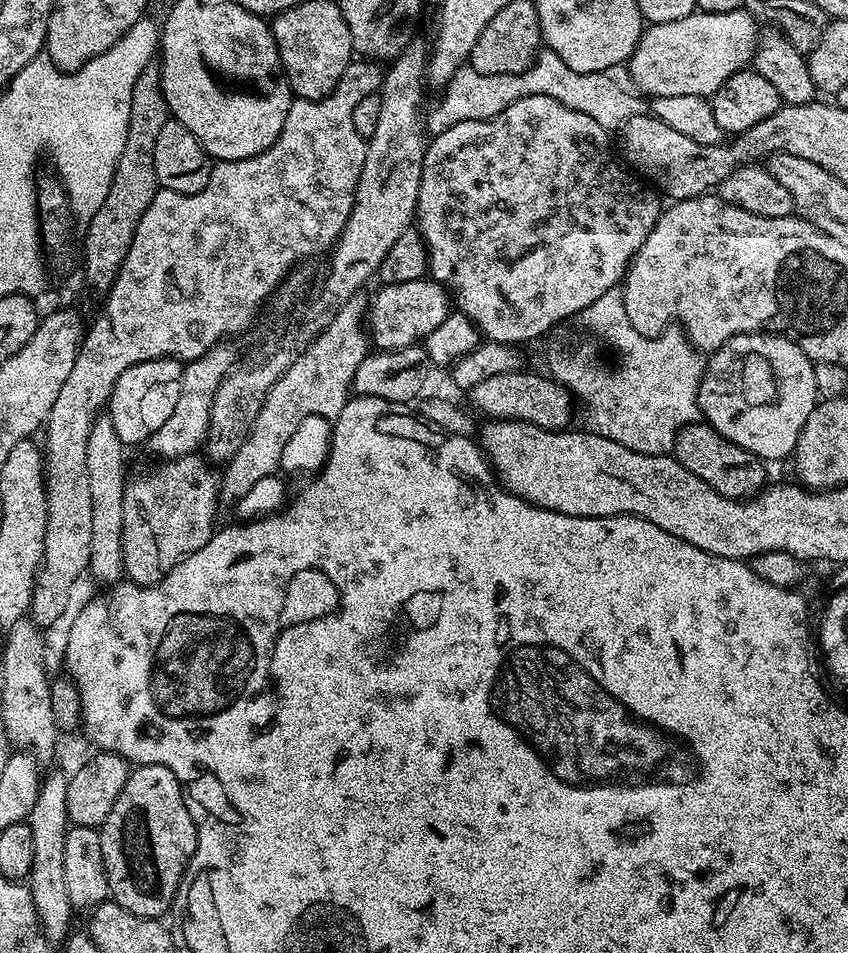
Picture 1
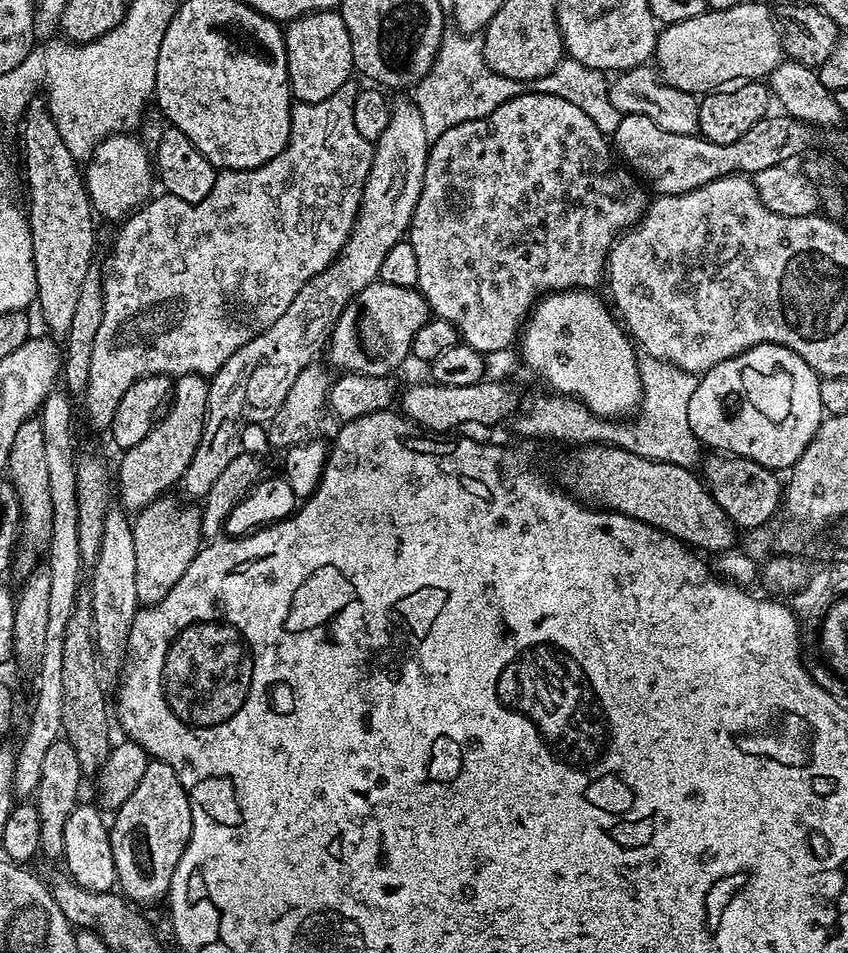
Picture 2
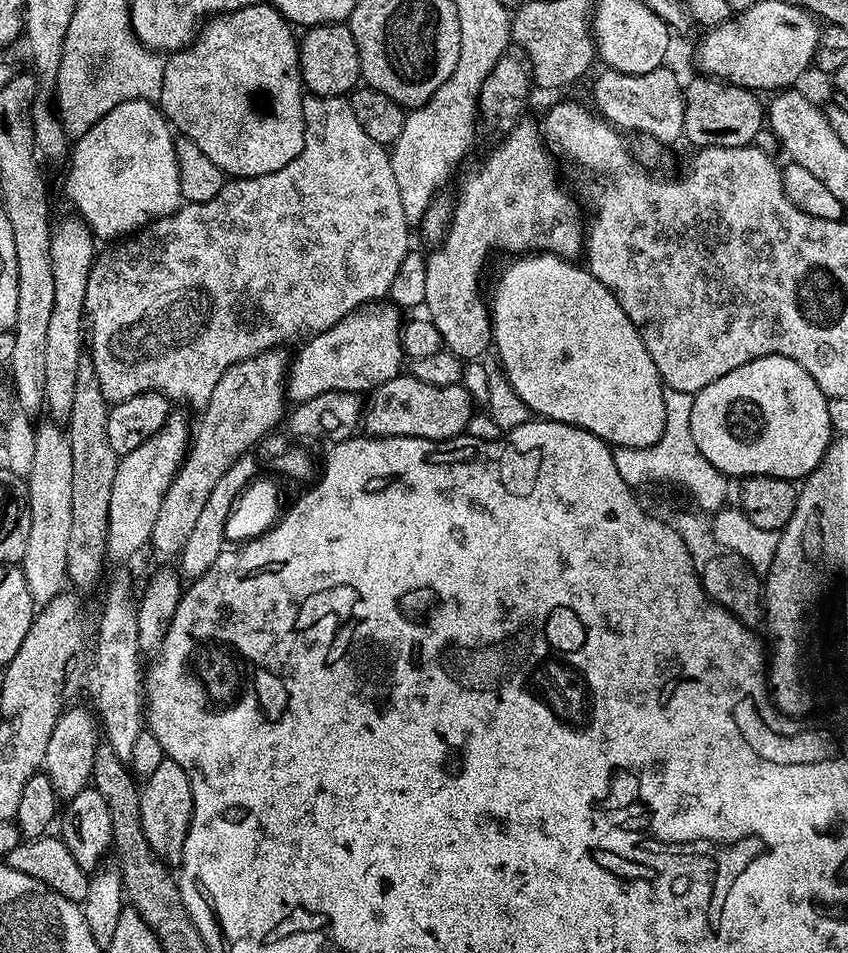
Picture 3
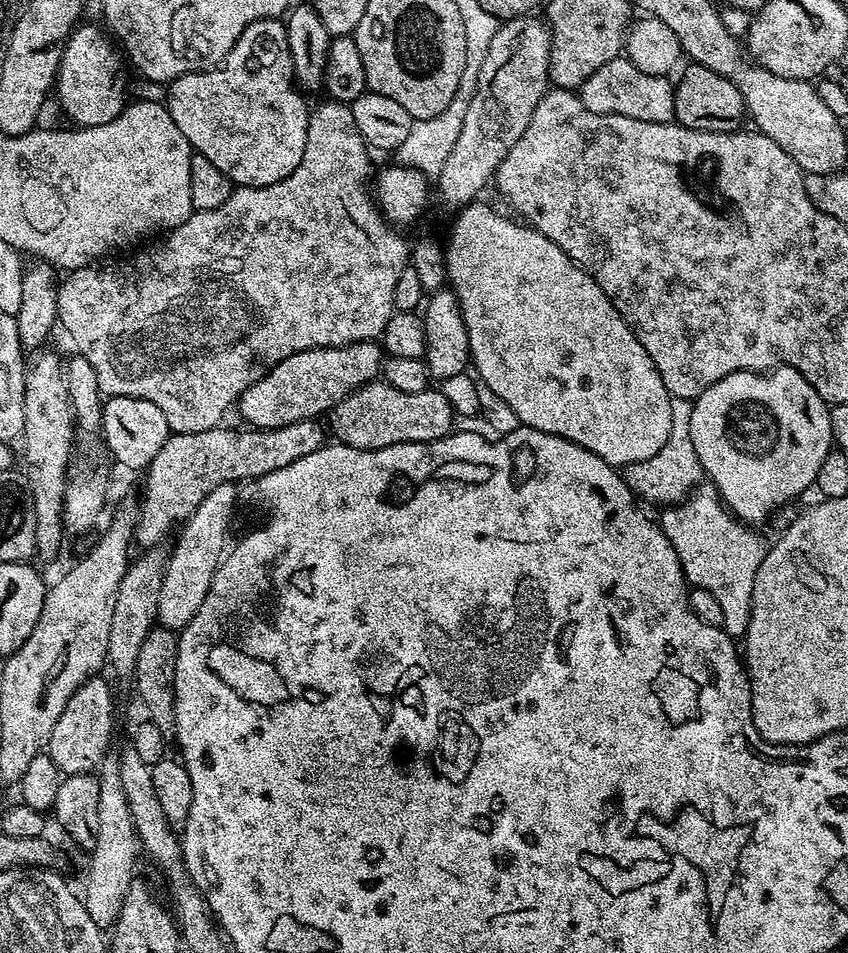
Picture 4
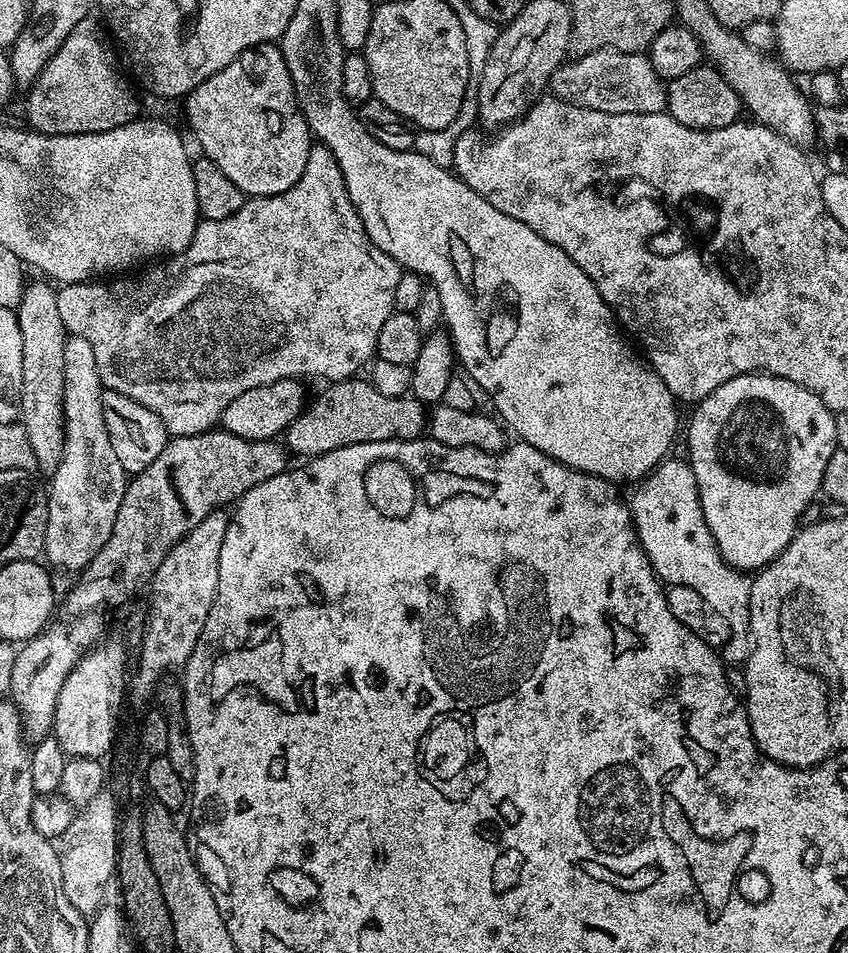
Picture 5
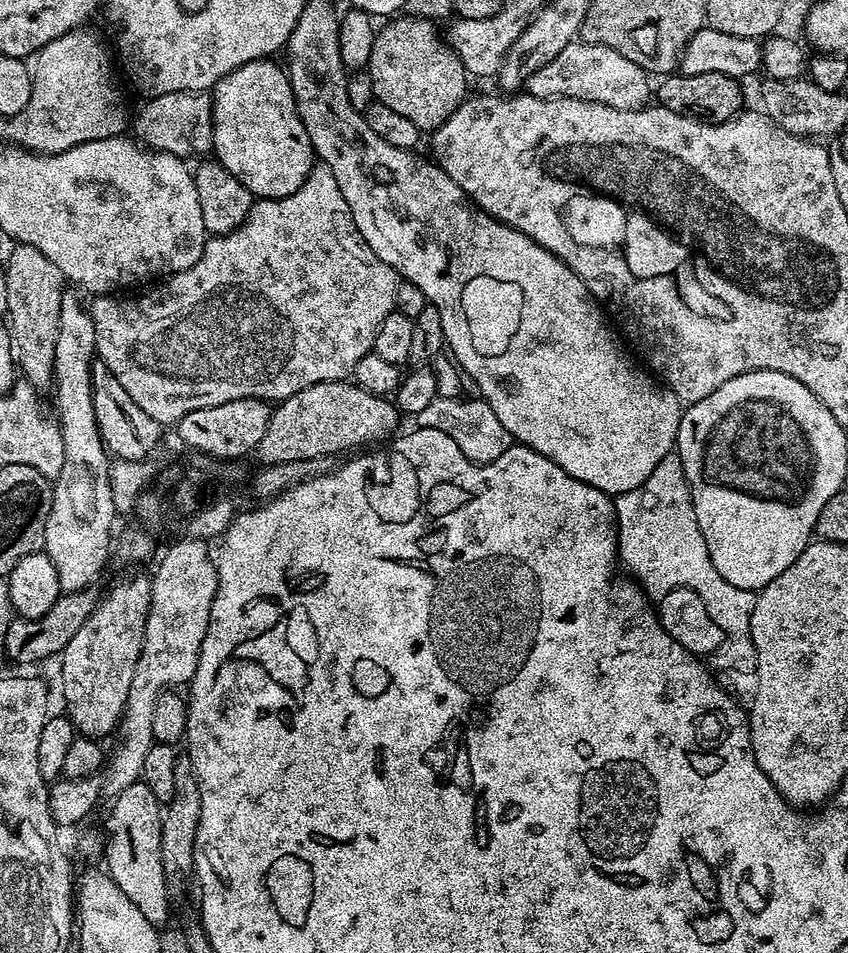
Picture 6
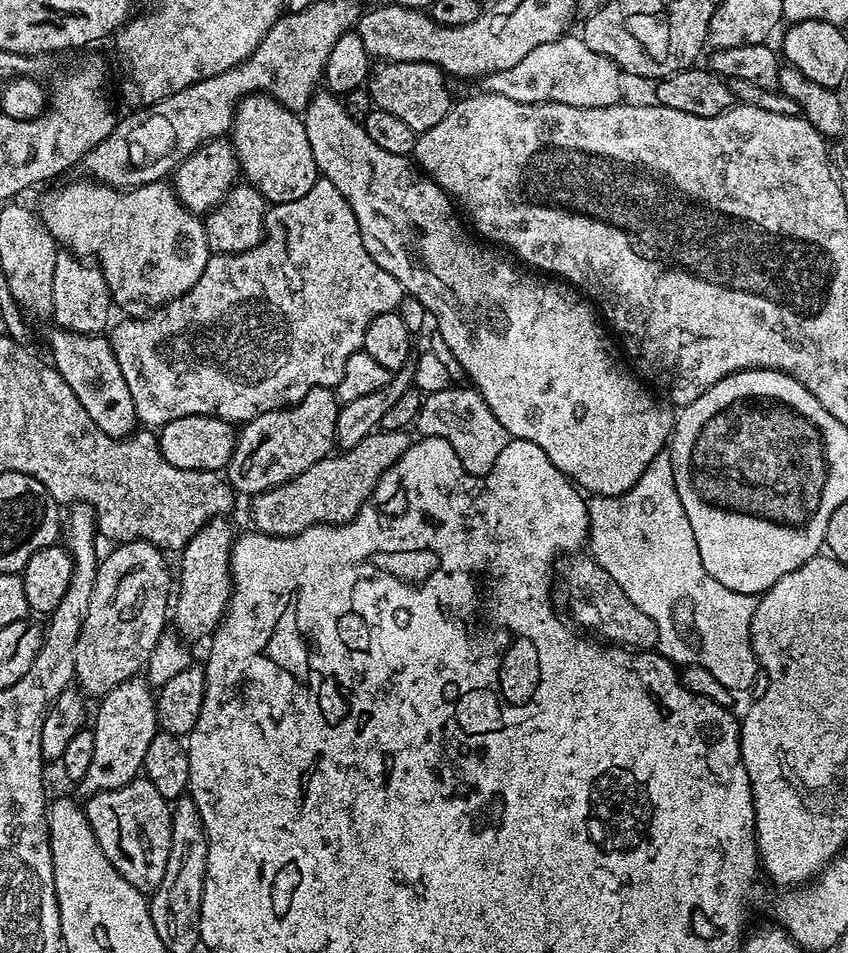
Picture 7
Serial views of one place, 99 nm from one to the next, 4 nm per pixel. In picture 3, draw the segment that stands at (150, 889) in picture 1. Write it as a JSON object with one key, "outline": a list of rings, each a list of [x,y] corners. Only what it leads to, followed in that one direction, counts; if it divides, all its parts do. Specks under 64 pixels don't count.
{"outline":[[[165,758],[158,762],[158,770],[143,781],[140,793],[140,826],[149,847],[168,862],[179,861],[184,854],[184,843],[192,821],[192,791],[190,778],[178,762]]]}

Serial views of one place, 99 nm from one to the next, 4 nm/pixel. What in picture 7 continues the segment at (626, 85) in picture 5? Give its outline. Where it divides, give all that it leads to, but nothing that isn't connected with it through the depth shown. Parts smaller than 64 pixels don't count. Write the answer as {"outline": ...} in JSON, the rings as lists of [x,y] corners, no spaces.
{"outline":[[[565,34],[559,40],[534,46],[518,66],[510,70],[492,72],[483,77],[484,92],[493,92],[523,104],[565,104],[579,108],[605,108],[621,103],[620,79],[622,73],[617,64],[602,54],[590,50],[579,35]]]}

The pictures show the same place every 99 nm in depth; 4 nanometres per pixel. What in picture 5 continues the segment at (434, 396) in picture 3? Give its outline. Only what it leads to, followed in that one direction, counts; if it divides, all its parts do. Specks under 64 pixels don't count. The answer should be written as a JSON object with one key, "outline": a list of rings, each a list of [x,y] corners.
{"outline":[[[349,378],[338,380],[327,385],[328,388],[321,396],[316,396],[307,401],[304,409],[294,418],[286,431],[288,438],[287,447],[297,452],[300,458],[321,456],[330,450],[338,450],[347,444],[369,444],[379,440],[414,440],[425,431],[426,408],[419,400],[408,396],[398,398],[386,398],[374,390],[374,386],[367,379]]]}

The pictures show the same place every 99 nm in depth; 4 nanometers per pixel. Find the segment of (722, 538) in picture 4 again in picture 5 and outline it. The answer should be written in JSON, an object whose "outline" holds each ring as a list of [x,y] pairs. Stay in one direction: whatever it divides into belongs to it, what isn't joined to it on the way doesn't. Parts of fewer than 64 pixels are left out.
{"outline":[[[665,458],[635,485],[636,493],[630,499],[632,524],[640,547],[648,556],[657,577],[665,585],[681,584],[693,588],[714,611],[720,612],[732,633],[728,645],[722,648],[725,661],[747,661],[752,652],[752,631],[750,630],[750,590],[752,580],[741,569],[732,567],[722,558],[716,539],[706,526],[702,514],[702,502],[698,494],[698,482],[687,459]]]}

